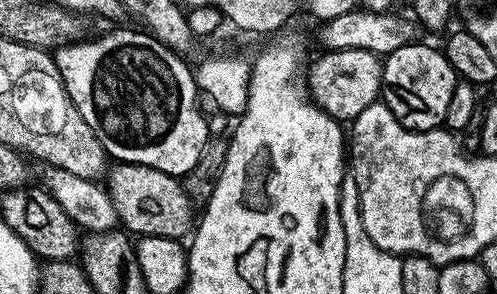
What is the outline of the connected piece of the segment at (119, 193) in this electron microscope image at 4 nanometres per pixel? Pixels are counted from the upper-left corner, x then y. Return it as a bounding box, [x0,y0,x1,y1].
[104,162,196,240]

